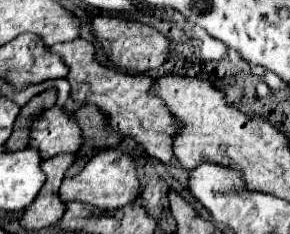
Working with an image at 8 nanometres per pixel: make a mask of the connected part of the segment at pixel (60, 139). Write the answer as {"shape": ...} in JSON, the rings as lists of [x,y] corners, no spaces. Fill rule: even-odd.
{"shape":[[[54,105],[46,113],[42,113],[32,127],[30,147],[38,149],[44,159],[60,153],[76,153],[82,145],[84,135],[78,127],[78,121],[68,109],[60,105]]]}

